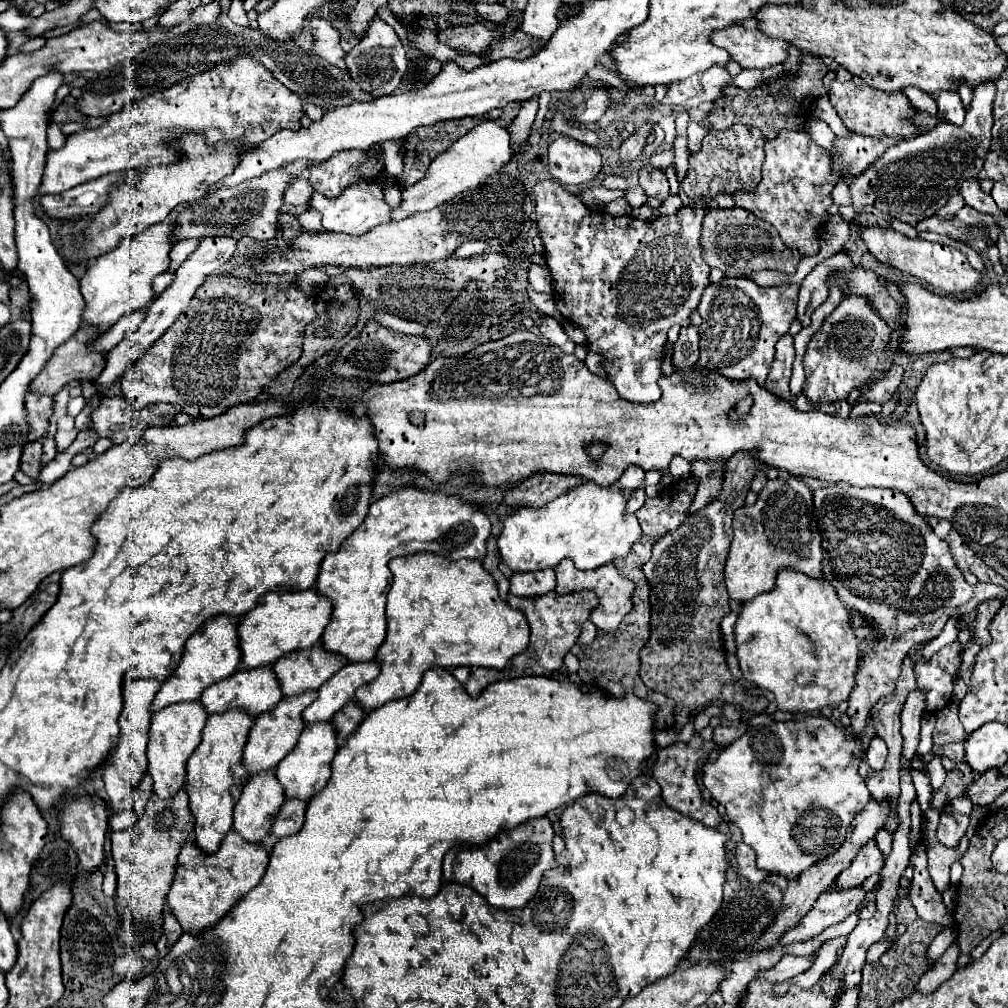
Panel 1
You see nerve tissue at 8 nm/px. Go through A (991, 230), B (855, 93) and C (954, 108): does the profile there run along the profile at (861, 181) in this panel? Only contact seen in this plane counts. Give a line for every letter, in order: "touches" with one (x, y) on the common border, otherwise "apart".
A: touches (924, 218)
B: touches (910, 138)
C: touches (962, 122)

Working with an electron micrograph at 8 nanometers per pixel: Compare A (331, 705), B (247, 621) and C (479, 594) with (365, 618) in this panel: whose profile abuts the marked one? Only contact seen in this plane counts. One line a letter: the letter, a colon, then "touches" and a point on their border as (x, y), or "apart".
A: touches (360, 661)
B: touches (331, 610)
C: touches (392, 580)

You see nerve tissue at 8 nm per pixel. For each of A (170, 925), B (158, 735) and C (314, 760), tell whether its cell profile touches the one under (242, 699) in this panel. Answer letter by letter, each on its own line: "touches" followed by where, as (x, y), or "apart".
A: apart
B: touches (203, 708)
C: apart

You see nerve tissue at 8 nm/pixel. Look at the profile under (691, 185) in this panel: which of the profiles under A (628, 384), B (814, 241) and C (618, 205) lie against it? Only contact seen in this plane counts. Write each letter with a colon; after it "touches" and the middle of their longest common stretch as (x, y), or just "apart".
A: touches (698, 202)
B: touches (761, 173)
C: apart

